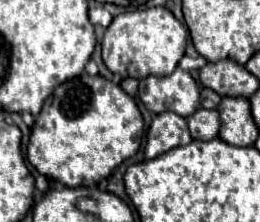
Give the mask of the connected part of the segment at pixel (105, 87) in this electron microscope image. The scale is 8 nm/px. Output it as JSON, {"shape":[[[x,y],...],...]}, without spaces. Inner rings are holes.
{"shape":[[[84,72],[82,76],[58,86],[52,92],[52,100],[46,100],[42,112],[36,118],[36,124],[32,126],[26,154],[30,164],[46,178],[62,182],[70,188],[90,186],[102,178],[108,178],[118,164],[122,164],[126,158],[132,158],[142,144],[142,134],[144,120],[136,102],[118,84],[102,76],[88,76]]]}

